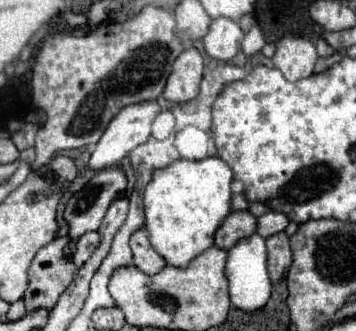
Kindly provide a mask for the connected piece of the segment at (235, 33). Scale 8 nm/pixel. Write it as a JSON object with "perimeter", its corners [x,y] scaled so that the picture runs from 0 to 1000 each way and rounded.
{"perimeter":[[[604,54],[581,109],[570,115],[576,157],[615,187],[643,187],[677,145],[677,121],[688,115],[683,91],[666,66],[643,54]]]}

